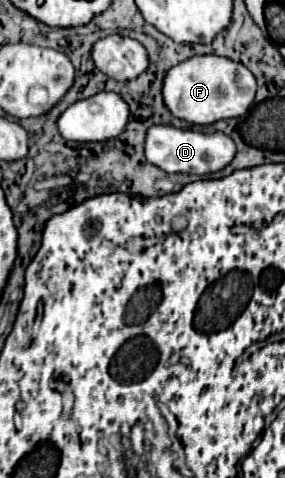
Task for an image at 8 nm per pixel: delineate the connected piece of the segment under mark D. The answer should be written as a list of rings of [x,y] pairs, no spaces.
[[[153,125],[147,131],[145,139],[145,157],[149,163],[155,167],[163,169],[165,173],[187,173],[187,175],[209,175],[217,173],[223,167],[227,167],[237,149],[231,137],[225,133],[201,133],[201,131],[191,131],[191,129],[177,129],[171,125]]]

